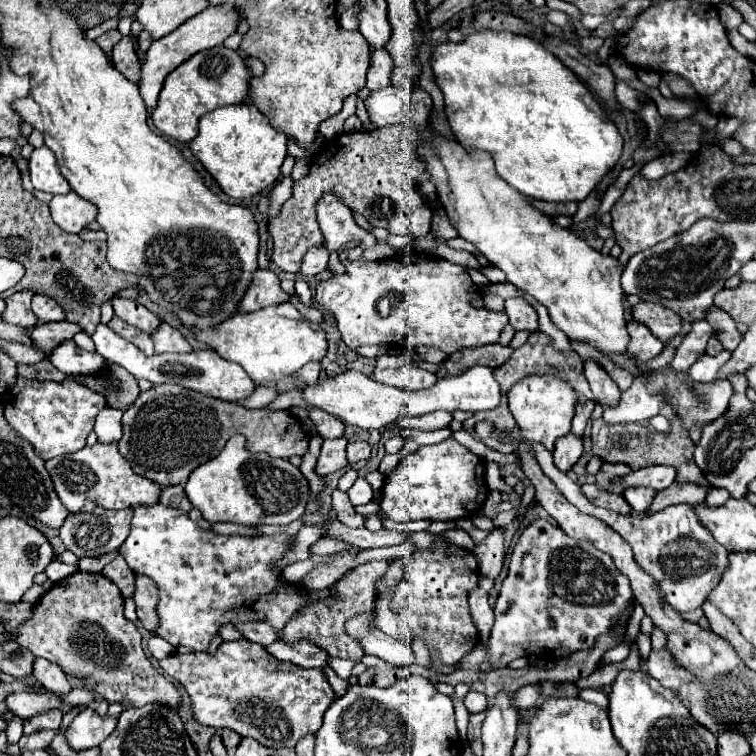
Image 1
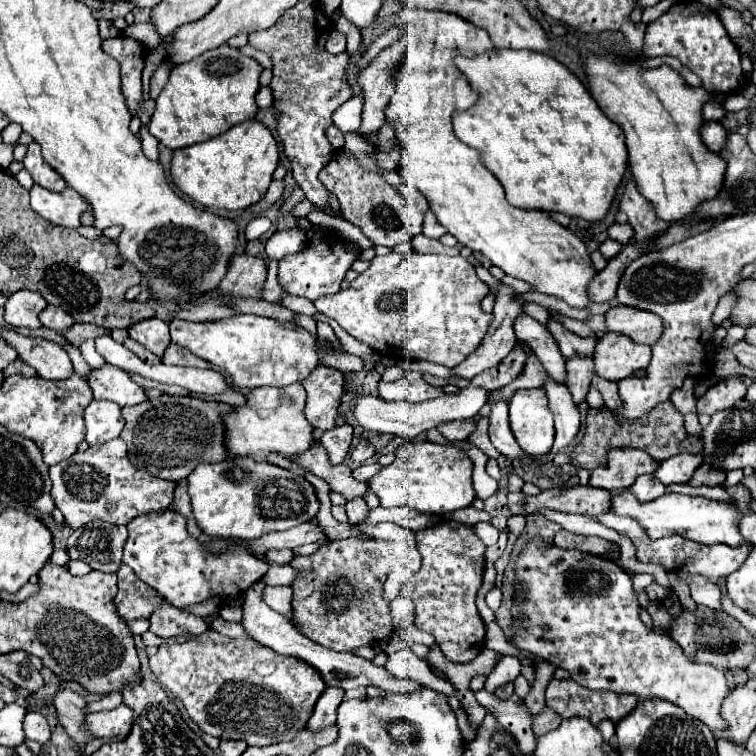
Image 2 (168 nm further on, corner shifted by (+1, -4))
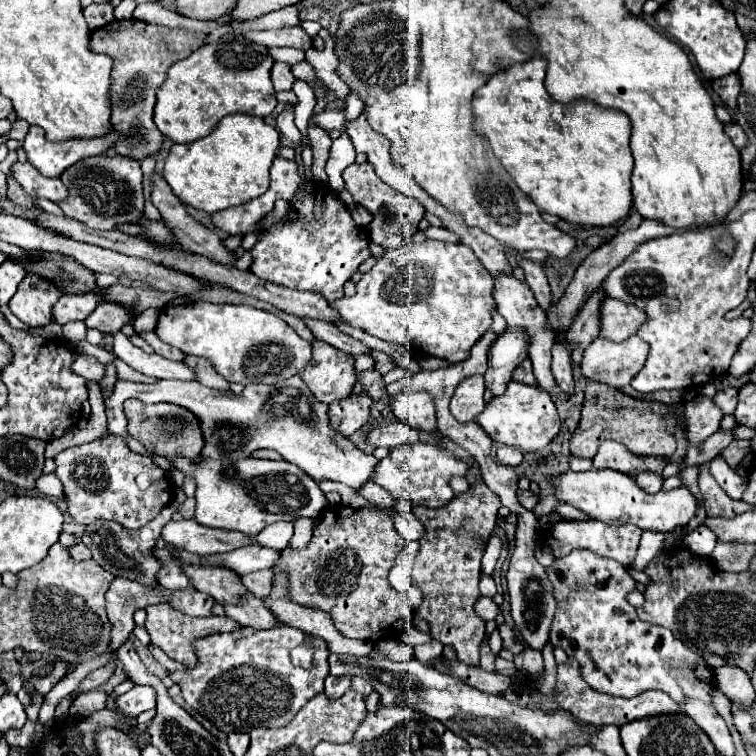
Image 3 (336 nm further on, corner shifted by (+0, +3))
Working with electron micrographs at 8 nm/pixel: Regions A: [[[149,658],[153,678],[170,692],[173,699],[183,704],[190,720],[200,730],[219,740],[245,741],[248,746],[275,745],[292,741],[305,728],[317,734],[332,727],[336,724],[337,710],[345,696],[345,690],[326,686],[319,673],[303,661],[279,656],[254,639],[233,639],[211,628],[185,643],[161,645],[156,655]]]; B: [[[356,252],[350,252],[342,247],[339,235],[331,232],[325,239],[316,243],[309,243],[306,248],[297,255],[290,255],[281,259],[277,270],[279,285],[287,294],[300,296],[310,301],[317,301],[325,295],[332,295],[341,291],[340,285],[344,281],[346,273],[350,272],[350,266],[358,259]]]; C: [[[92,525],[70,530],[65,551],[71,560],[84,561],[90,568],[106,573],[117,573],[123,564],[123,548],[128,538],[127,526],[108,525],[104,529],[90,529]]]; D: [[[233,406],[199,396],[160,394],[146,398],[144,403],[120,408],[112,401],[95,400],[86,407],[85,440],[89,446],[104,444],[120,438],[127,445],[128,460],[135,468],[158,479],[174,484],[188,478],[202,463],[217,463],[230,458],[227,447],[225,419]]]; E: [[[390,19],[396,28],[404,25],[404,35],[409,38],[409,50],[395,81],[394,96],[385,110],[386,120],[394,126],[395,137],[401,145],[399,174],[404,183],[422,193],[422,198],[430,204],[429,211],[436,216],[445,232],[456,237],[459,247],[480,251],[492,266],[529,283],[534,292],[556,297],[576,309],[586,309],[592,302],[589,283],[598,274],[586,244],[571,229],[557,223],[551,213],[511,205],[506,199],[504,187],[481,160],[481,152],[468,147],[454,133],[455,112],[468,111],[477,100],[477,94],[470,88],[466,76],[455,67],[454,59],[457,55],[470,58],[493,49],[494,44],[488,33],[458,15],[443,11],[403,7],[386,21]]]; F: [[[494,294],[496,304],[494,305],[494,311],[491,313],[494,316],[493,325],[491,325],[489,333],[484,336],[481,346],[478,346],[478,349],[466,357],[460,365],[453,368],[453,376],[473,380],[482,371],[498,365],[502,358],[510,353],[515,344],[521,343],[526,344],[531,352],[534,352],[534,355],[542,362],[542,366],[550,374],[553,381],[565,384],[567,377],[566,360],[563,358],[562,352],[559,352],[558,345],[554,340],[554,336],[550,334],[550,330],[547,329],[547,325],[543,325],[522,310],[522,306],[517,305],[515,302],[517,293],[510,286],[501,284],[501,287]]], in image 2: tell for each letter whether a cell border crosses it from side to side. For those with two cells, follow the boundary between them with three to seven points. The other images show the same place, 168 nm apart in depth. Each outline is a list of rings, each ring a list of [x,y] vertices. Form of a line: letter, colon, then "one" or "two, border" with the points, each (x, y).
A: two, border (327, 686), (318, 697), (305, 724), (306, 727)
B: one
C: one
D: two, border (121, 408), (120, 413), (124, 423), (119, 435), (120, 437)
E: one
F: two, border (522, 310), (512, 322), (513, 332), (518, 342)

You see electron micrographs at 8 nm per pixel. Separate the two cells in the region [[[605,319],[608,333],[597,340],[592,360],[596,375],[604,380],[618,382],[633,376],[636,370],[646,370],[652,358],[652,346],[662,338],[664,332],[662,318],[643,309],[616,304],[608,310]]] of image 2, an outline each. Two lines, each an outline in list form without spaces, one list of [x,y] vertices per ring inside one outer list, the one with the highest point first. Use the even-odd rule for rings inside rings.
[[[616,304],[608,310],[605,319],[608,332],[625,333],[636,343],[654,346],[664,332],[661,317],[627,305]]]
[[[608,332],[597,340],[594,351],[594,371],[600,378],[618,382],[624,378],[633,376],[636,370],[646,370],[652,358],[652,346],[636,343],[625,333]]]

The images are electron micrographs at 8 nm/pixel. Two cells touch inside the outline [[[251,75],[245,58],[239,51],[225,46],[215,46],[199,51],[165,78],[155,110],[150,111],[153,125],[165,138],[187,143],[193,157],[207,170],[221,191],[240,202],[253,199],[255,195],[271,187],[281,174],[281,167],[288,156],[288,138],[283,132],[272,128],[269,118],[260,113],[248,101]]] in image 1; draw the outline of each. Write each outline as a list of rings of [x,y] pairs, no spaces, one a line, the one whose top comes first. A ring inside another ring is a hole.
[[[225,46],[199,51],[165,78],[155,110],[150,111],[153,125],[167,139],[191,143],[199,133],[198,125],[203,115],[219,107],[248,101],[253,77],[239,51]]]
[[[246,101],[237,105],[219,107],[201,117],[199,121],[199,133],[191,143],[189,149],[195,159],[207,170],[207,173],[219,185],[221,191],[240,202],[253,199],[255,195],[271,187],[278,180],[281,174],[281,167],[288,156],[288,138],[283,132],[272,128],[269,118],[260,113],[255,105]]]

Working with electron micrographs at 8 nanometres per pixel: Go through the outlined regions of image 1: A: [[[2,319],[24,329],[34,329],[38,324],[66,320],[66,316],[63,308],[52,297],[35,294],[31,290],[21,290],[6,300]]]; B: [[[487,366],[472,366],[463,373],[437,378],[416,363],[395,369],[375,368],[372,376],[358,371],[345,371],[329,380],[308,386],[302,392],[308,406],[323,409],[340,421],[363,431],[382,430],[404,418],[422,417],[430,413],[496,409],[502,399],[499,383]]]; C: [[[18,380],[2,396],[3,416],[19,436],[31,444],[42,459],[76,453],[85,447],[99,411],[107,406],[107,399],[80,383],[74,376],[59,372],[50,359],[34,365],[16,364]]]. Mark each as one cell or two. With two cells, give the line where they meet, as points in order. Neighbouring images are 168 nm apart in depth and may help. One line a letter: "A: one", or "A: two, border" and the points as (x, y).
A: two, border (35, 294), (32, 297), (30, 309), (40, 323)
B: two, border (371, 378), (396, 388), (411, 390), (430, 386), (438, 378)
C: two, border (67, 375), (59, 381), (36, 380), (18, 376)

